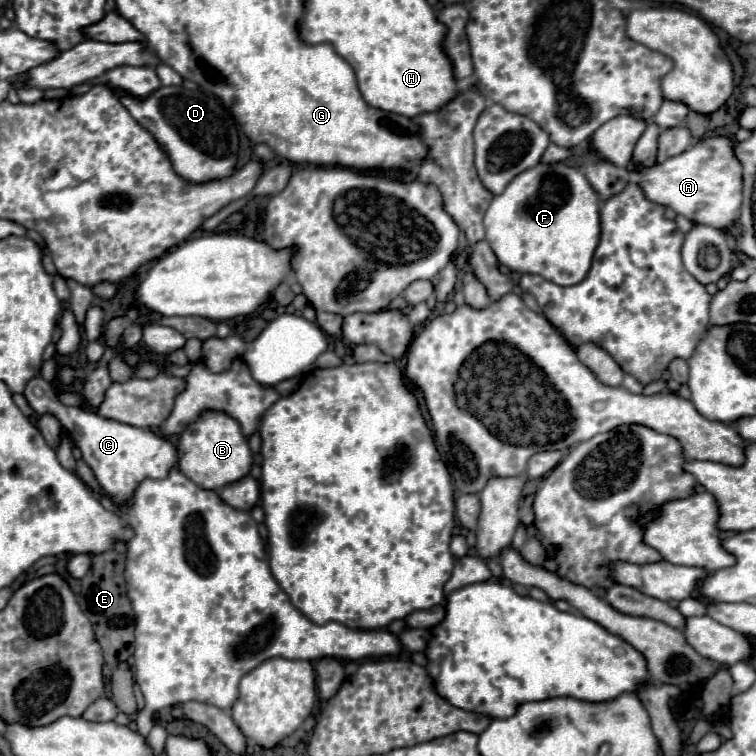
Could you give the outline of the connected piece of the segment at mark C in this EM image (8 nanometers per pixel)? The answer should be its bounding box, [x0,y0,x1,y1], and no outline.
[24,377,178,505]

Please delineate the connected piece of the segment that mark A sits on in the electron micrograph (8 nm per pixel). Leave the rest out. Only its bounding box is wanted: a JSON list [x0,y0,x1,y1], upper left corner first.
[634,137,742,229]

